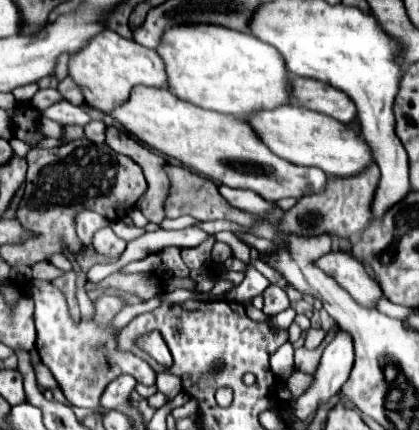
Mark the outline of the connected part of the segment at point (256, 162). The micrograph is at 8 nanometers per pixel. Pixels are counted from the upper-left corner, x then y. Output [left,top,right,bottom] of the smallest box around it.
[110,86,328,202]

